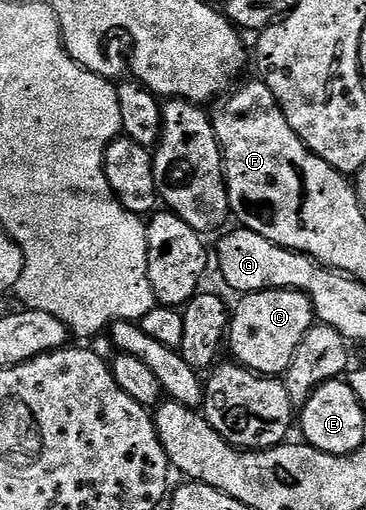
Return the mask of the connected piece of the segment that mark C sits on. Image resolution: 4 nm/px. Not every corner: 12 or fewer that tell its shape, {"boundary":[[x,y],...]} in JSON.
{"boundary":[[295,289],[247,293],[228,349],[263,377],[285,374],[314,305]]}

